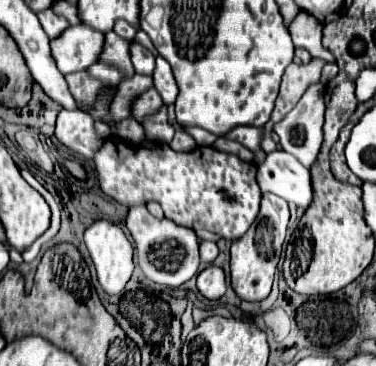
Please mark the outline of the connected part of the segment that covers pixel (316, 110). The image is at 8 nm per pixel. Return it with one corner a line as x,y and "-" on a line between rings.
317,82
307,88
297,106
273,128
279,136
281,148
307,168
317,160
323,142
323,114
323,86

